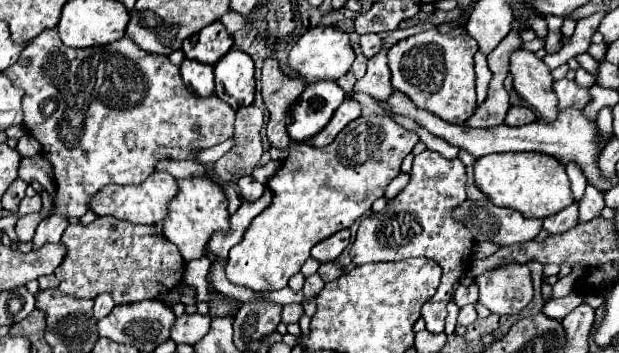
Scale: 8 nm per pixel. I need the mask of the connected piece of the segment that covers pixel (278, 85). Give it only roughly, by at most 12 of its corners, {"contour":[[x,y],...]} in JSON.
{"contour":[[265,59],[261,95],[269,109],[267,139],[277,149],[291,143],[287,113],[303,93],[301,79]]}

